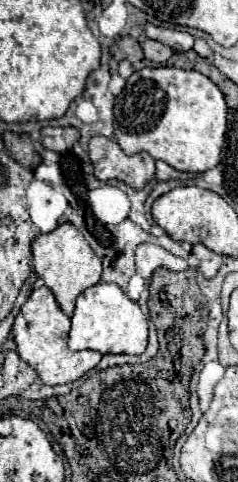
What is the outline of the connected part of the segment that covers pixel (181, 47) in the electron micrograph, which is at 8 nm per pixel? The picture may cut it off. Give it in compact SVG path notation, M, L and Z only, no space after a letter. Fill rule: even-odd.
M147 23L143 27L143 31L145 31L145 35L149 39L155 39L155 41L171 47L175 53L185 53L185 51L193 49L193 43L195 43L195 39L189 33L185 33L185 31L171 31L171 29L155 27L151 23Z

